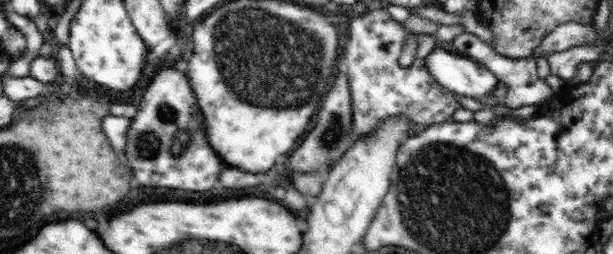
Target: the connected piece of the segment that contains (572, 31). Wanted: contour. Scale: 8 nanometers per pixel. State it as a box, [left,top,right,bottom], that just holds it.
[538,22,596,57]

